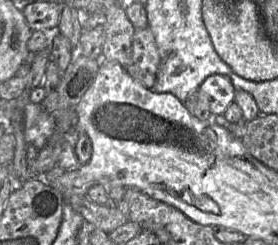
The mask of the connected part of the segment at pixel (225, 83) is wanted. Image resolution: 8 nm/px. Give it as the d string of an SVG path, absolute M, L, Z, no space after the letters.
M211 75L198 88L207 95L210 111L215 116L223 115L234 102L236 89L228 76Z

